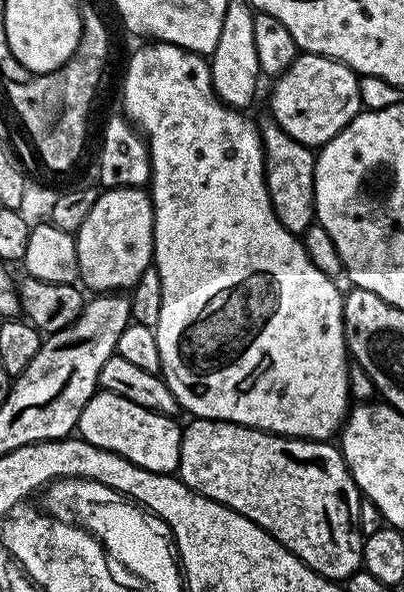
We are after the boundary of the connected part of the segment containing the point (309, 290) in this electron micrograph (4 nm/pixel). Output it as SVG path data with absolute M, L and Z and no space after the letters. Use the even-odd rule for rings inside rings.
M144 43L141 49L136 49L132 53L132 58L128 61L128 70L124 73L124 109L129 121L136 126L142 134L147 147L148 158L152 164L152 179L150 182L150 196L152 198L152 214L154 215L154 231L152 232L152 260L154 267L162 281L162 315L158 315L156 324L156 338L158 339L158 355L160 356L160 376L170 387L174 399L178 399L181 410L196 419L205 421L232 421L236 425L245 425L251 429L261 429L263 433L277 433L279 437L298 437L302 441L328 441L337 436L338 430L344 424L344 418L348 416L350 408L350 396L348 389L348 366L350 364L350 354L348 344L344 338L344 293L342 289L336 286L337 282L331 277L327 277L310 259L310 255L304 250L303 240L297 234L286 231L282 223L278 223L278 215L274 215L274 207L270 203L270 195L266 187L264 178L264 148L260 142L260 130L254 124L244 118L243 112L229 109L221 101L220 96L214 91L212 86L212 67L211 64L201 54L190 53L186 49L179 49L176 45L165 45L163 43Z

